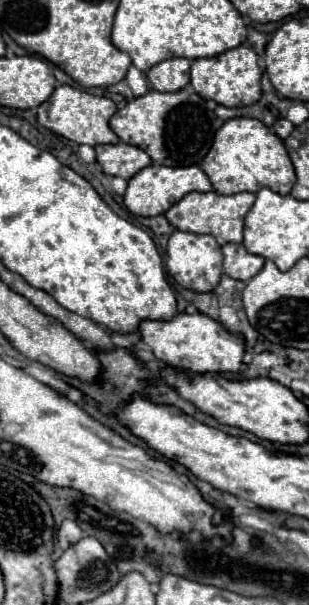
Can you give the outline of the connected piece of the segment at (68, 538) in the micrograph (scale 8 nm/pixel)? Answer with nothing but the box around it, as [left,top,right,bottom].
[57,520,83,548]

